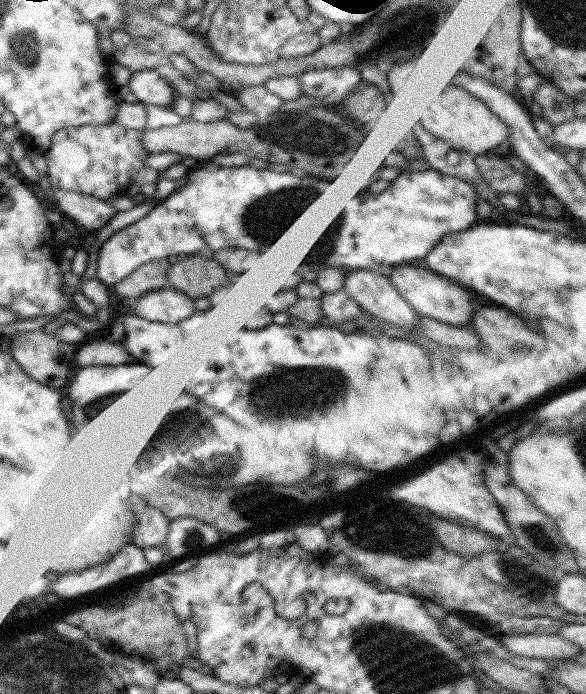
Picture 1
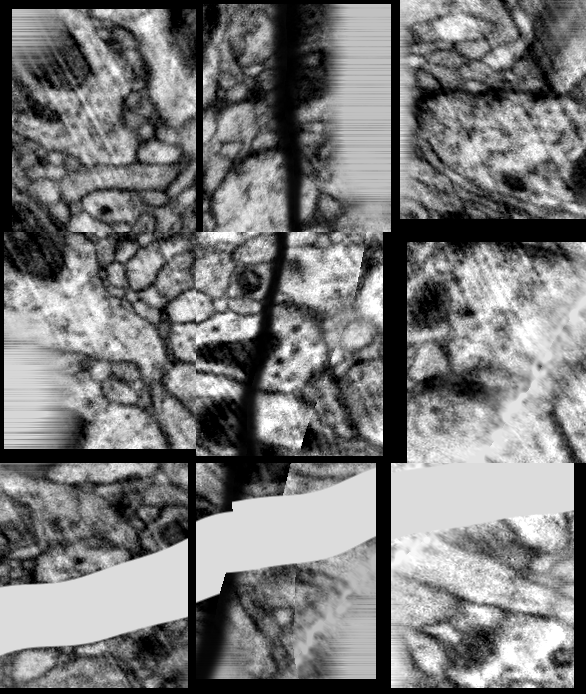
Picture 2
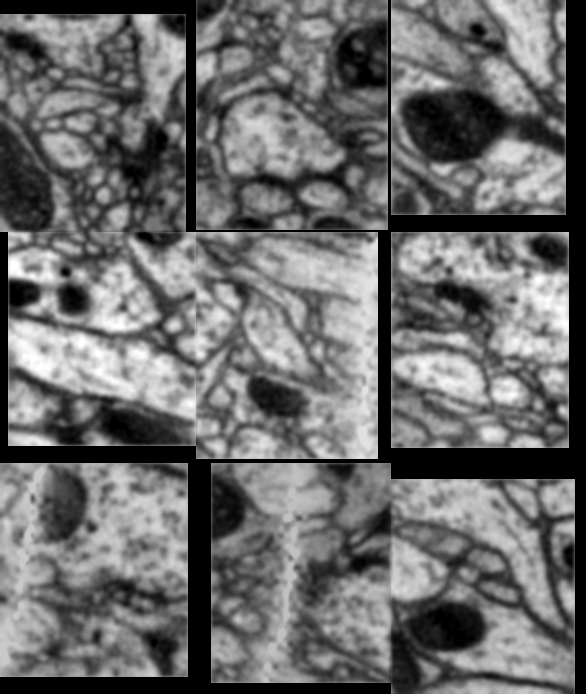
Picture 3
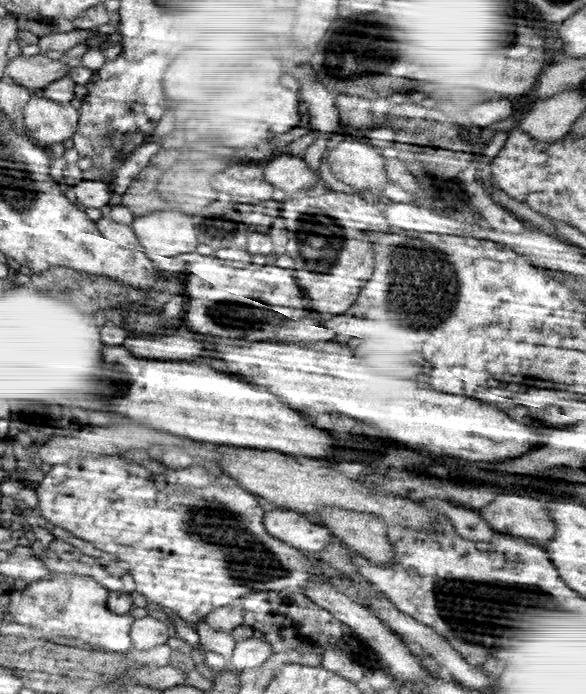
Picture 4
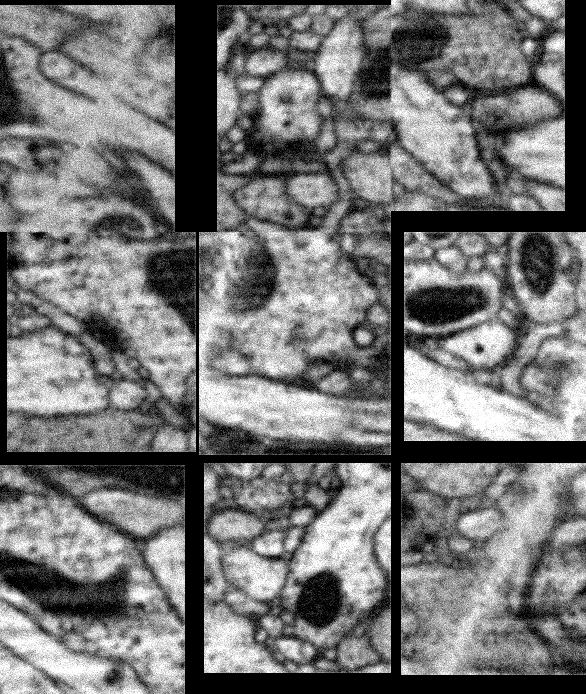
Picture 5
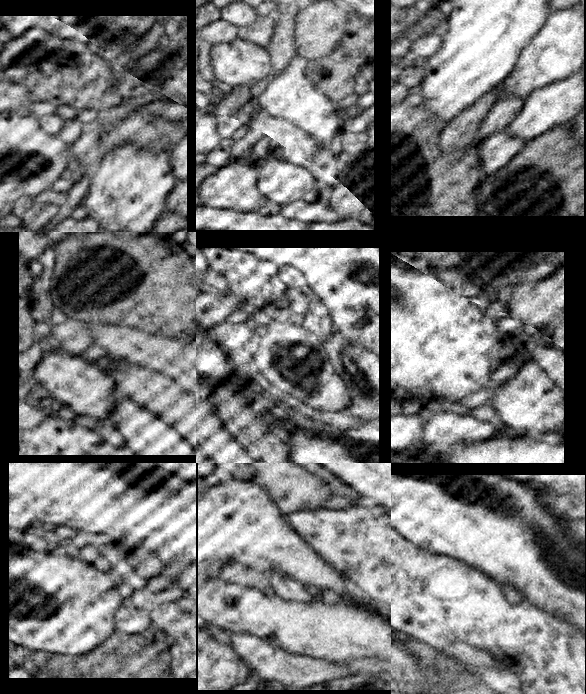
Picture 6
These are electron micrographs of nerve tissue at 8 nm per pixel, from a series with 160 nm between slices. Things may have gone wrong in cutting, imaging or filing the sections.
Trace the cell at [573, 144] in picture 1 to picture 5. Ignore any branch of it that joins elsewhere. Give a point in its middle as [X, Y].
[478, 525]

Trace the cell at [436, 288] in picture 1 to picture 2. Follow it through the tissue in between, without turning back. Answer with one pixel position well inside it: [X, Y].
[376, 222]

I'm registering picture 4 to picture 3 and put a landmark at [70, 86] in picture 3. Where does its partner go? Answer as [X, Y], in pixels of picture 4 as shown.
[62, 57]

